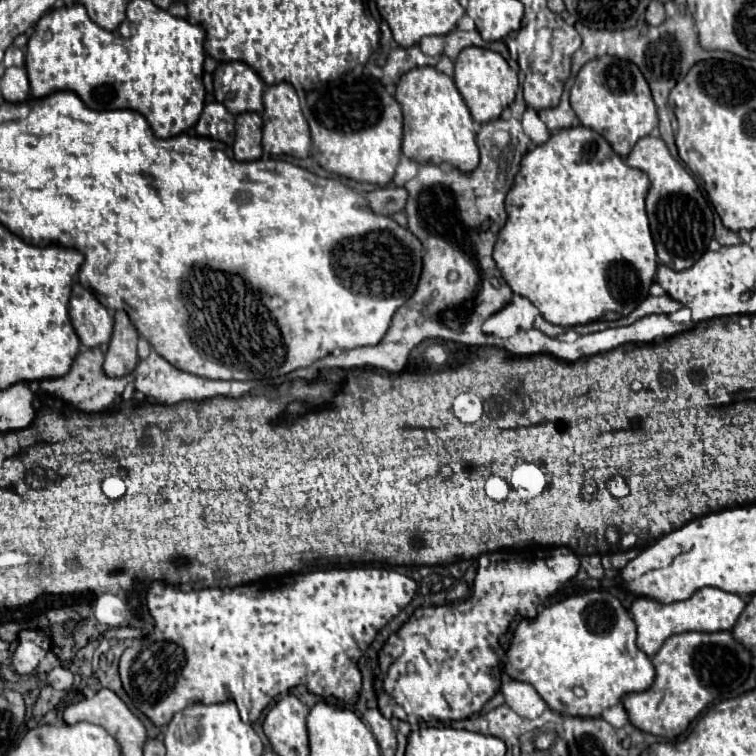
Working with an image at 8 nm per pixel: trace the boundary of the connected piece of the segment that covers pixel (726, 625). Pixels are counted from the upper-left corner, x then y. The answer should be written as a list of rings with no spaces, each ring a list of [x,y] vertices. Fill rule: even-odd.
[[[702,588],[694,592],[688,600],[682,602],[672,602],[672,604],[662,604],[650,598],[636,598],[630,606],[632,618],[638,626],[638,648],[644,650],[648,656],[654,656],[662,642],[672,636],[672,634],[682,634],[690,630],[698,632],[714,632],[714,630],[732,630],[740,612],[744,610],[746,602],[732,592],[724,592],[720,588]]]

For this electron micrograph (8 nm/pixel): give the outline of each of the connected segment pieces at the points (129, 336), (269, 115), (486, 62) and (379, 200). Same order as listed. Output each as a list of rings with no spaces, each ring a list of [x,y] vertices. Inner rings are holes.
[[[118,310],[114,314],[114,332],[104,360],[104,372],[108,376],[126,376],[136,368],[138,364],[136,342],[138,332],[134,324],[130,322],[124,310]]]
[[[282,82],[276,86],[268,86],[264,90],[264,110],[261,117],[264,122],[264,138],[262,138],[264,152],[276,156],[286,154],[296,158],[306,158],[310,154],[310,146],[312,146],[310,128],[300,110],[300,100],[290,84]]]
[[[474,46],[460,52],[460,56],[456,60],[454,82],[466,102],[472,118],[482,124],[500,118],[502,110],[514,102],[514,94],[518,90],[518,76],[506,64],[506,60],[498,52],[492,52],[486,48],[474,48]]]
[[[386,186],[386,188],[368,192],[366,200],[368,200],[368,206],[372,212],[382,214],[382,216],[392,216],[392,214],[404,210],[406,190],[398,188],[398,186]]]

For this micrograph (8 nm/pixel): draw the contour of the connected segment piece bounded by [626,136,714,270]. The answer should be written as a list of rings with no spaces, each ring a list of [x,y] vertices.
[[[644,136],[636,142],[626,162],[634,168],[640,168],[650,178],[650,190],[646,196],[646,212],[650,220],[652,240],[656,254],[662,264],[672,270],[686,270],[708,250],[708,244],[714,234],[712,208],[702,196],[696,180],[684,170],[684,166],[672,158],[662,138]]]

